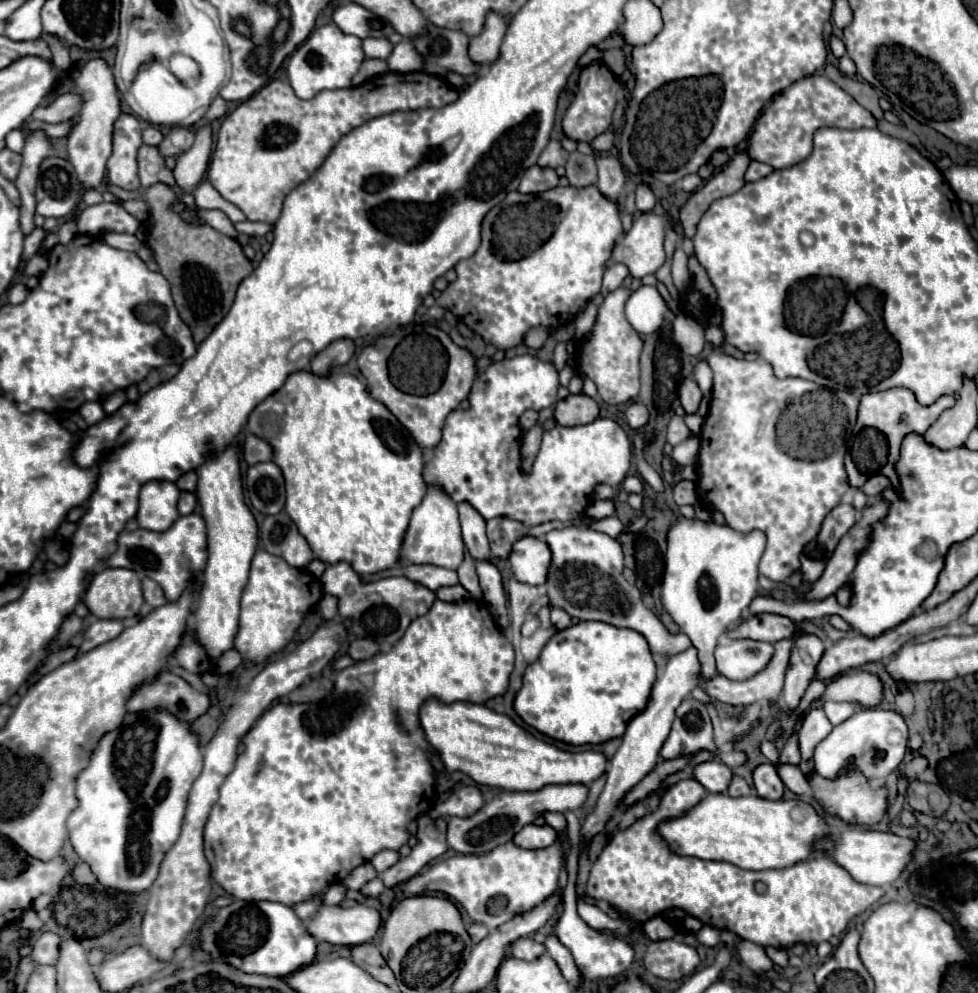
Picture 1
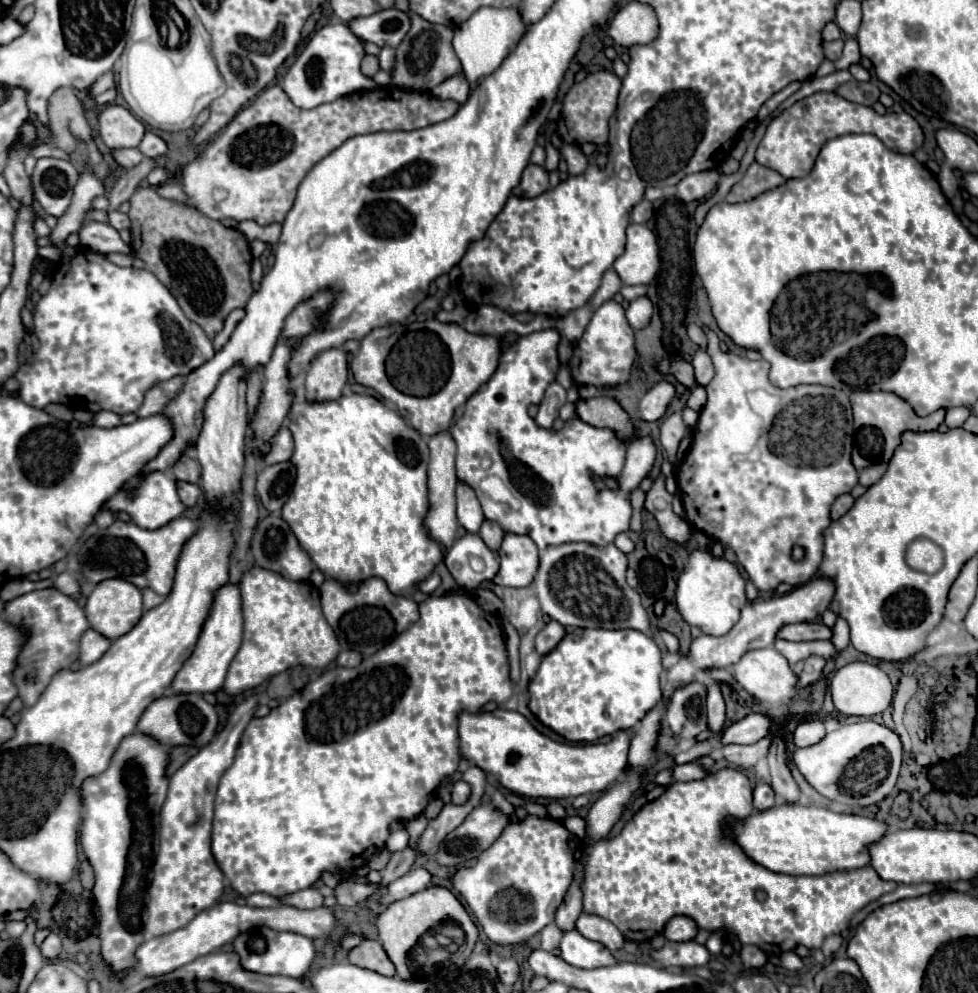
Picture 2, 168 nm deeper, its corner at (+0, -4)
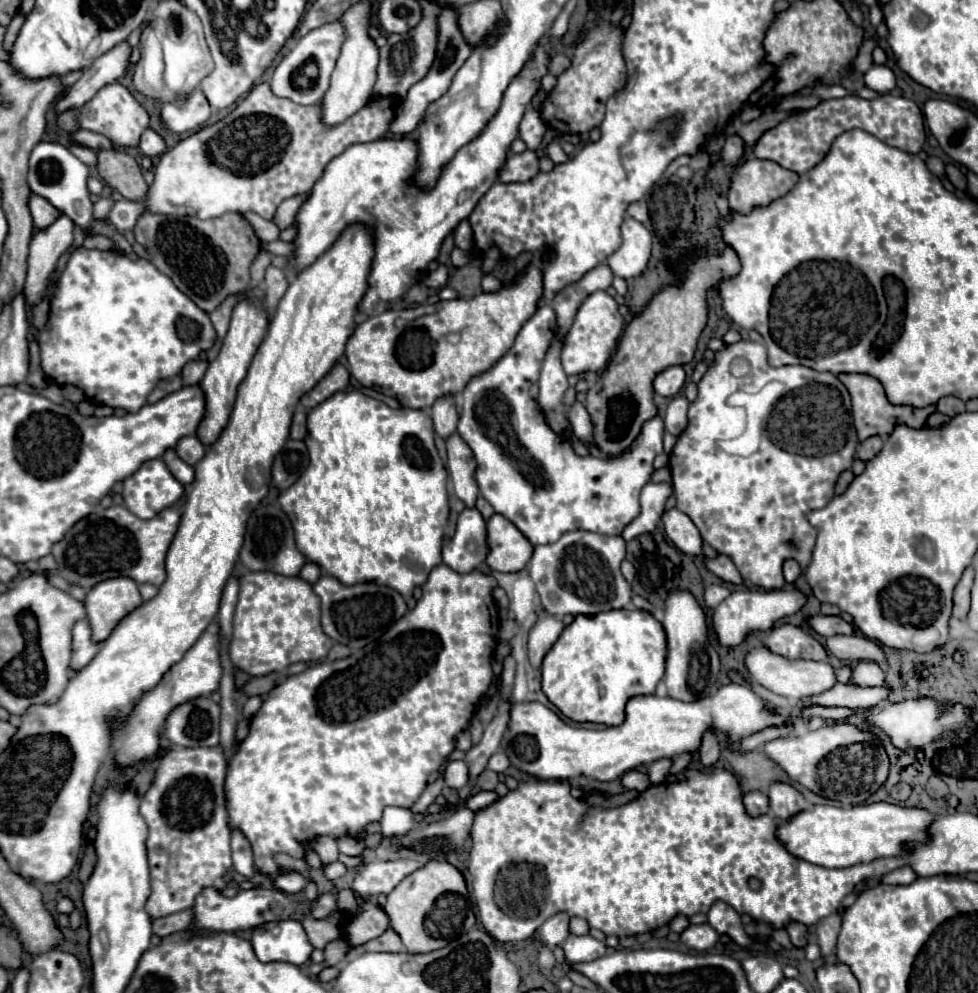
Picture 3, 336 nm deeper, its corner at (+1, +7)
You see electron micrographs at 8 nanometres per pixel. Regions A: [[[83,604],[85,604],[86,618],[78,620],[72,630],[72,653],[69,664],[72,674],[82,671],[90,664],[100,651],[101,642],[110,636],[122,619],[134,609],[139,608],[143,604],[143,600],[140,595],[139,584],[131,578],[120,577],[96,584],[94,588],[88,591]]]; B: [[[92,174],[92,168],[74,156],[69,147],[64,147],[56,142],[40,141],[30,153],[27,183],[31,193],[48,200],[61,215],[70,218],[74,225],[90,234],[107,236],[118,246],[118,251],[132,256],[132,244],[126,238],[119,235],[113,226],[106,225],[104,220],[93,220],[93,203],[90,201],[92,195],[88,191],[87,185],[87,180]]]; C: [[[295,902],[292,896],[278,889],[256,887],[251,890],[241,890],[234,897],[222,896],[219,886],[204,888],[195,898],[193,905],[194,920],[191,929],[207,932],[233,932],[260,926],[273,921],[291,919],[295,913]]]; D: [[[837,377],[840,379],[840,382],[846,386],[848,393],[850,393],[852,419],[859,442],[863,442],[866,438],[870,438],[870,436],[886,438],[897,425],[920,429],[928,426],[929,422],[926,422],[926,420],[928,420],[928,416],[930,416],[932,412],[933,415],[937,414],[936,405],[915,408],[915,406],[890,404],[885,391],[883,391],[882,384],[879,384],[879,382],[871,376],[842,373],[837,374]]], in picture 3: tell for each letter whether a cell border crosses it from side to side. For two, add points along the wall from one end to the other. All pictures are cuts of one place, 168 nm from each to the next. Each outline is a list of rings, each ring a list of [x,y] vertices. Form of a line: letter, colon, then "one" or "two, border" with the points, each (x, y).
A: two, border (87, 618), (91, 630), (90, 637), (99, 644)
B: one
C: one
D: one

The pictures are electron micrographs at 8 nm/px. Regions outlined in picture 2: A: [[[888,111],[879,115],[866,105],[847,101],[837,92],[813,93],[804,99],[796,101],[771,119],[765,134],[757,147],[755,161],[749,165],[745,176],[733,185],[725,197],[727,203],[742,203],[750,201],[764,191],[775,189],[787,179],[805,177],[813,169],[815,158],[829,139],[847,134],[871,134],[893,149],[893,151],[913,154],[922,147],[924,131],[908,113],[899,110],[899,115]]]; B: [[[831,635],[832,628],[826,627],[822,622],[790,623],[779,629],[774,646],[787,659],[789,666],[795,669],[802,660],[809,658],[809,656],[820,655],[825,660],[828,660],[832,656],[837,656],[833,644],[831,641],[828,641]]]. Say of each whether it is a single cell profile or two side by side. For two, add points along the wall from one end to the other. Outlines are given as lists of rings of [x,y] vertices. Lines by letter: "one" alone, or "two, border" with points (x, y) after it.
A: two, border (755, 161), (773, 168), (785, 180)
B: two, border (776, 639), (783, 638), (791, 641), (827, 640)

